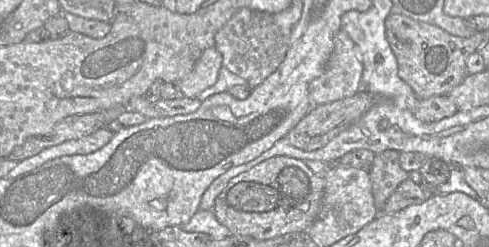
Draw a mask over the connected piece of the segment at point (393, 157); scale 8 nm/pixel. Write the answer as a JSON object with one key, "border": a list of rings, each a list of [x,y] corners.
{"border":[[[391,149],[377,153],[369,169],[372,194],[379,211],[394,190],[408,178],[409,172],[401,167],[399,155],[400,152]]]}

